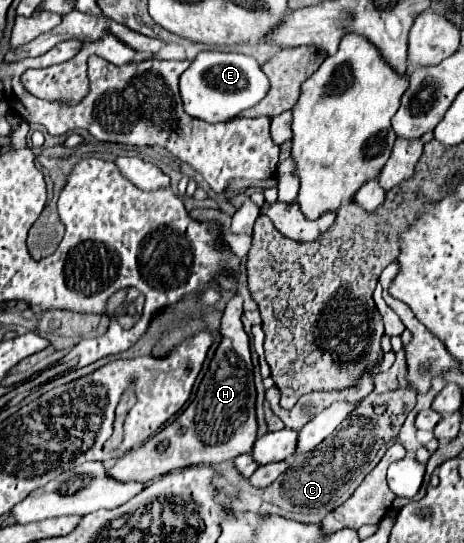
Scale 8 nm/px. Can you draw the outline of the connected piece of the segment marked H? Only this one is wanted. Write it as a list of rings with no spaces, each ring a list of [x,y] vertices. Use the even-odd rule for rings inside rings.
[[[222,272],[218,276],[218,286],[232,292],[232,298],[226,304],[222,316],[222,344],[216,350],[216,356],[206,372],[194,402],[160,434],[152,436],[140,448],[126,452],[110,470],[110,478],[118,482],[148,482],[156,476],[164,476],[176,468],[186,468],[194,464],[220,464],[232,460],[240,454],[252,452],[252,446],[258,436],[256,422],[256,388],[252,376],[250,360],[250,340],[242,326],[242,296],[238,294],[236,276]]]

